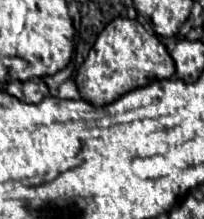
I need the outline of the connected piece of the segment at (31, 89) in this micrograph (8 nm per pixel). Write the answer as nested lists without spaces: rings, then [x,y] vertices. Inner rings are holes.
[[[34,79],[24,83],[24,99],[30,103],[38,103],[40,99],[48,97],[48,87],[42,79]]]

